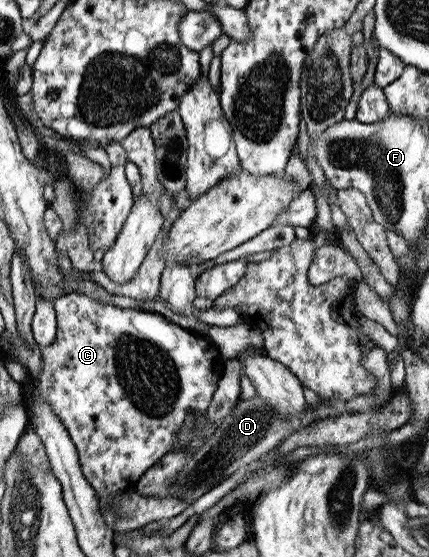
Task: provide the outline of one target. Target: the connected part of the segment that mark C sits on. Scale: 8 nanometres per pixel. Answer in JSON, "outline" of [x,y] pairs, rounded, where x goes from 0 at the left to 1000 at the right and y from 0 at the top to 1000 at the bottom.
{"outline":[[[179,524],[145,528],[126,539],[124,560],[133,576],[133,607],[114,623],[96,623],[98,666],[84,677],[84,700],[117,725],[140,756],[152,763],[166,790],[177,797],[184,837],[198,862],[226,885],[233,917],[247,939],[266,952],[266,941],[275,937],[275,912],[256,912],[256,901],[277,889],[291,889],[296,882],[315,882],[326,855],[366,831],[380,817],[401,811],[410,786],[410,776],[424,767],[424,758],[441,734],[483,738],[494,720],[501,698],[522,670],[524,643],[515,639],[506,619],[487,607],[469,603],[420,583],[403,580],[373,562],[324,555],[287,555],[268,548],[235,546],[228,539],[184,528]]]}

